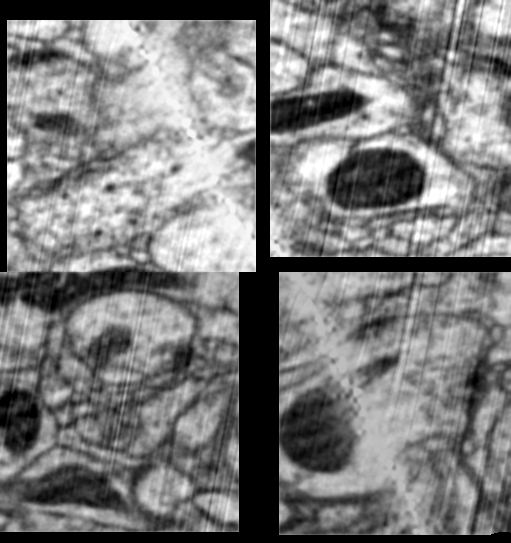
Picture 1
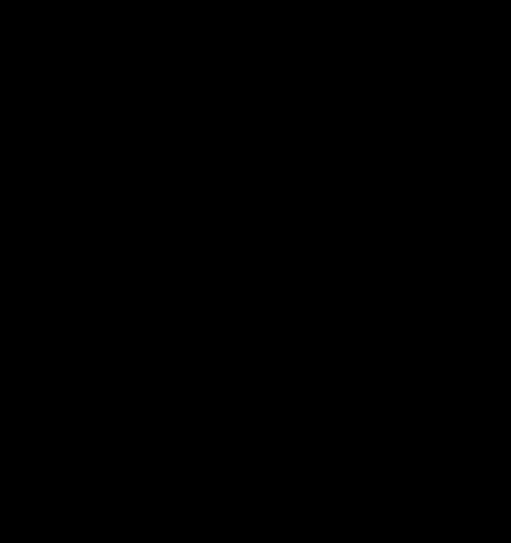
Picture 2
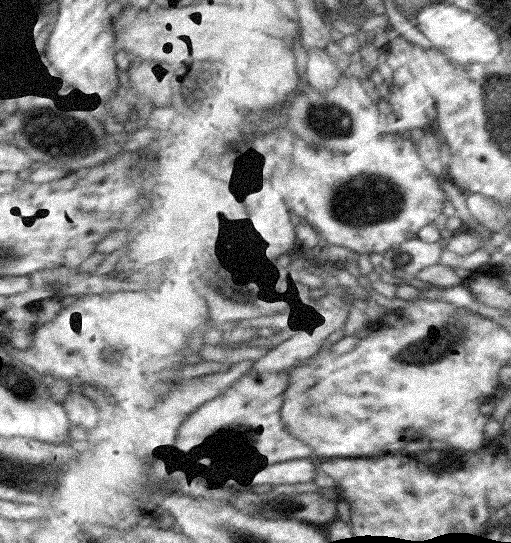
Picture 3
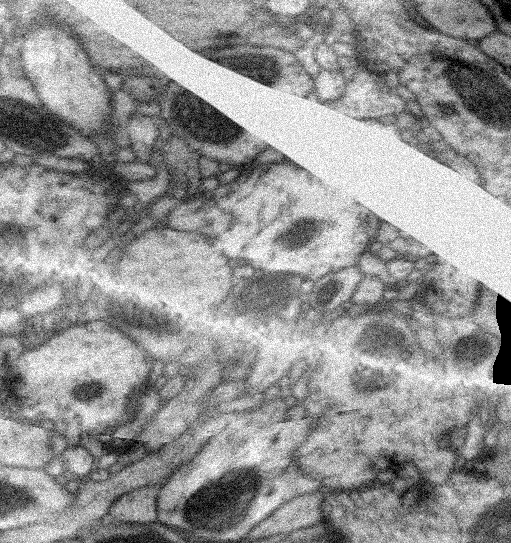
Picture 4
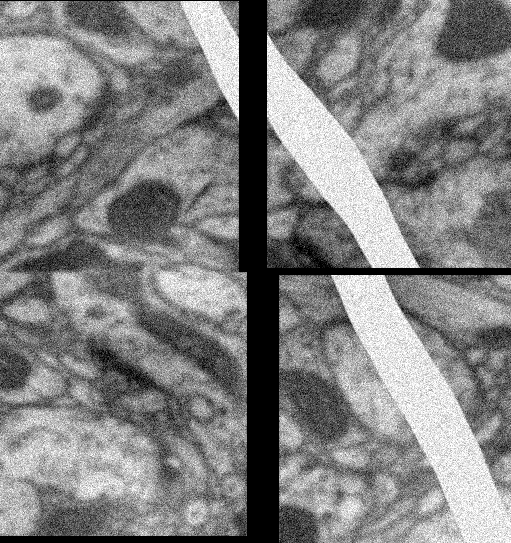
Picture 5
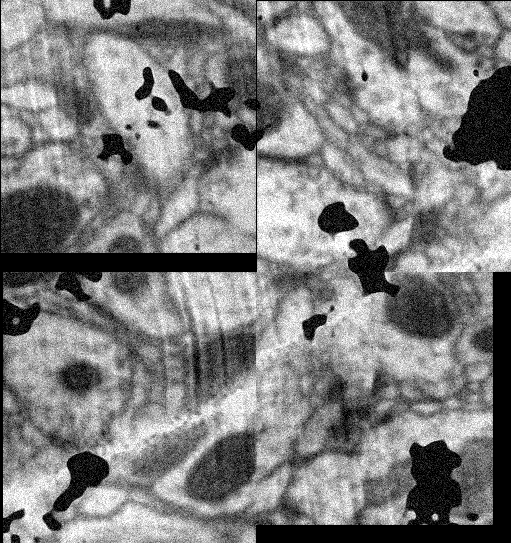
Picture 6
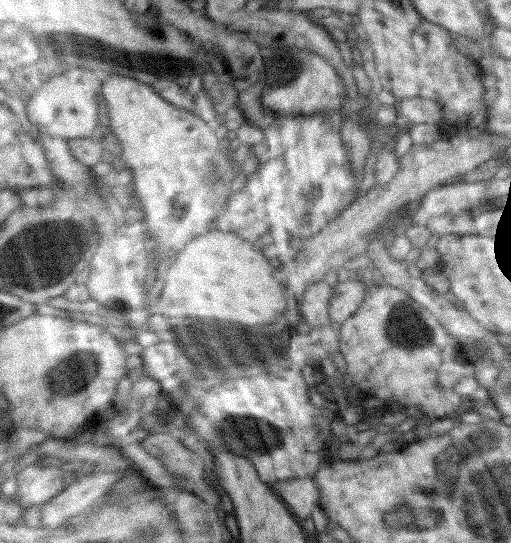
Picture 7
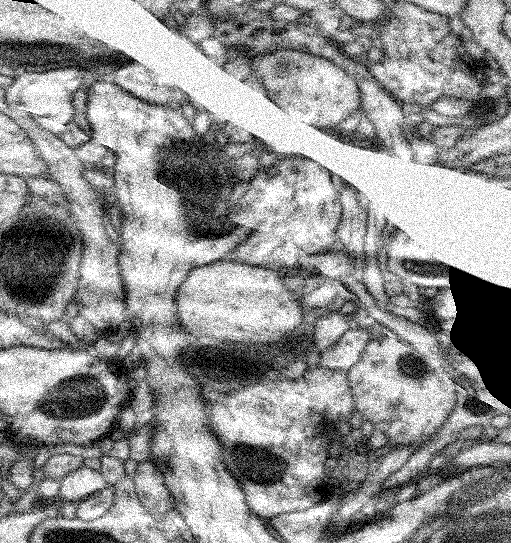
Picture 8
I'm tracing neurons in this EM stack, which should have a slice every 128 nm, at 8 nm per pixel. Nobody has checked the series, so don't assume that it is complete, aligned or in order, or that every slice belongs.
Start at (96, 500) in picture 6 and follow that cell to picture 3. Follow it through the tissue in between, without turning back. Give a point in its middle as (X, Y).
(154, 431)

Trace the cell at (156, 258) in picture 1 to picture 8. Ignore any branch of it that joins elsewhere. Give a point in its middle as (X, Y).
(225, 302)

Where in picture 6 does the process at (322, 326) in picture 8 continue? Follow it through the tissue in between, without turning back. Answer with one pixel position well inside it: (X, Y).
(296, 310)

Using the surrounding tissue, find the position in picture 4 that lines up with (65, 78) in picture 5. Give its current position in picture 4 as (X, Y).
(96, 373)

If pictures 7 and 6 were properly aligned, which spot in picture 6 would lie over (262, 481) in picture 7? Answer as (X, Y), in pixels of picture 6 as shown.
(245, 504)

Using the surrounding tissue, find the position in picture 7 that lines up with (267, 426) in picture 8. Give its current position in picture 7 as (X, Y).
(274, 402)

